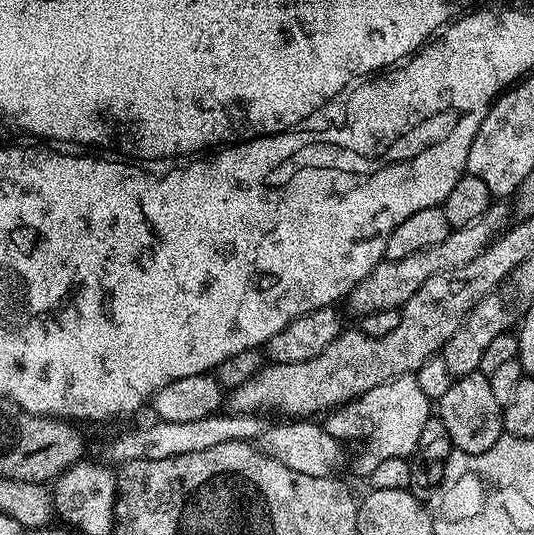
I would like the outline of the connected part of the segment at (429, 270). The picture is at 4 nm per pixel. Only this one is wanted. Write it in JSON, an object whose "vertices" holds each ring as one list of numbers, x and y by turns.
{"vertices":[[495,201,490,209,484,212,484,216,480,216,470,226,451,229,448,240,440,240,440,244,432,244,429,248,420,248,420,252,412,252,409,256,404,256,404,260,384,260,376,264,374,271,364,276,364,280,360,280,356,288,352,288,348,296,351,312,355,316,361,316,377,310,398,310,421,288,424,280,432,280,432,276,445,270,460,268,468,264,468,260,476,260,479,252,485,250,494,241,496,235,511,221,511,218,511,207,505,201]]}

